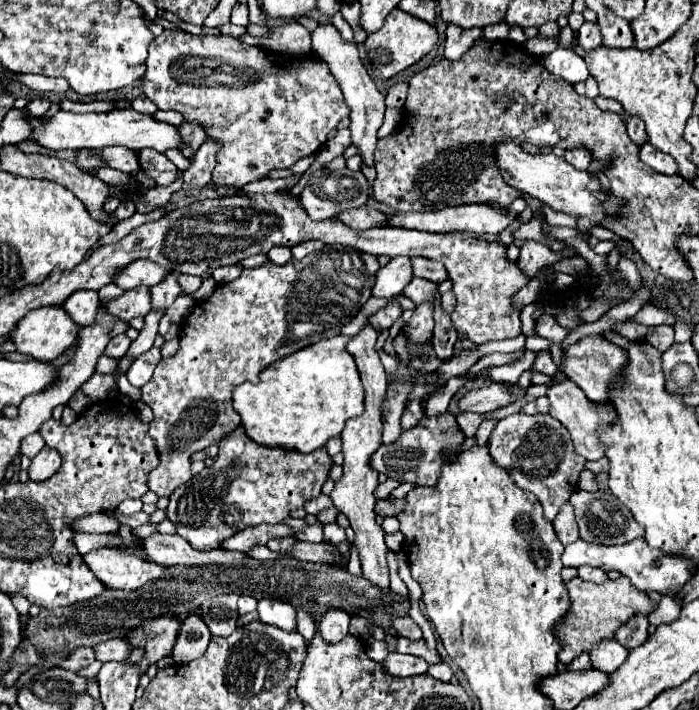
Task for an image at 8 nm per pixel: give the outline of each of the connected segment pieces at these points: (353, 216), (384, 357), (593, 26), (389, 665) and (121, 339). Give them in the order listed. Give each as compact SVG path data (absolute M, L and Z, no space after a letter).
M351 208L341 212L341 216L337 216L343 224L347 224L353 230L367 230L367 228L375 228L385 224L385 214L377 212L375 208Z
M381 348L381 350L379 350L379 358L381 358L381 362L383 362L383 366L385 366L385 370L387 370L389 374L395 374L395 372L397 372L397 368L399 368L397 356L391 356L391 354L387 354L387 352Z
M585 22L581 26L581 30L577 32L577 40L579 40L579 46L583 50L593 50L593 48L601 46L601 30L599 30L599 24L597 22Z
M391 652L381 666L385 668L385 672L389 672L391 676L417 676L417 674L425 674L427 672L427 662L423 658L417 656L407 656L407 654L399 654L399 652Z
M119 334L119 336L115 336L115 338L107 344L105 354L107 354L109 358L119 360L119 358L121 358L121 356L125 356L125 352L129 350L129 344L131 344L131 340L127 338L127 334Z

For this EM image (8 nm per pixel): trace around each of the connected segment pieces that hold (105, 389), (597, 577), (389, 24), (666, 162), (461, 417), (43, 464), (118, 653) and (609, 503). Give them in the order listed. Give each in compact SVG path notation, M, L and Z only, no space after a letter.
M95 372L89 382L81 386L81 392L85 392L93 402L105 400L109 396L109 388L117 384L117 378L113 374L99 374Z
M581 566L579 568L579 578L587 580L587 582L595 582L601 584L607 580L607 574L601 568L593 568L593 566Z
M395 8L381 30L377 30L375 34L369 34L365 40L365 52L367 58L373 66L373 76L379 80L389 80L391 76L399 74L401 70L413 66L415 62L419 62L425 54L431 52L431 48L437 44L437 30L431 24L425 24L423 20Z
M643 144L639 156L641 156L641 160L649 168L653 168L659 174L677 174L677 162L675 162L675 158L669 156L669 154L665 154L665 152L661 152L661 150L657 150L657 148L653 148L651 144Z
M457 414L457 426L459 430L465 434L465 438L473 438L475 430L479 428L479 424L483 422L483 416L477 414Z
M45 446L45 448L31 460L29 478L35 480L35 482L41 482L41 480L51 478L59 468L61 468L61 456L59 456L59 452L55 452L55 450L51 450L51 448Z
M111 638L107 642L101 642L93 648L95 660L99 662L109 662L109 660L125 660L129 656L129 646L125 644L123 638Z
M577 490L577 492L573 492L569 502L575 508L575 518L577 518L577 524L581 530L581 540L585 540L585 542L615 546L615 544L631 542L631 540L641 538L645 534L643 528L633 520L633 514L629 512L629 508L623 508L621 502L615 500L615 496L611 492Z

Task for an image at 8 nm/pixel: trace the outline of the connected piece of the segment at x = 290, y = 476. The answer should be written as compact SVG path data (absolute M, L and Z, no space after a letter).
M239 426L235 432L225 436L219 442L219 456L213 462L213 466L193 476L189 484L175 488L173 494L169 496L167 518L175 524L177 534L183 536L195 550L215 550L223 540L249 526L259 526L263 522L265 524L283 522L291 510L301 508L307 500L321 494L321 486L327 480L327 470L333 466L333 460L327 456L325 448L319 448L317 452L309 454L283 452L281 448L265 448L249 440L243 432L245 430Z

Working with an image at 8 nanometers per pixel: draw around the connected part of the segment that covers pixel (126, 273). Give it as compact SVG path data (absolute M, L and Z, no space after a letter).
M135 260L133 264L129 264L129 268L123 268L121 272L117 272L117 276L113 276L113 284L123 290L133 290L137 286L151 288L159 284L167 274L169 270L161 268L159 264L153 264L149 260Z

